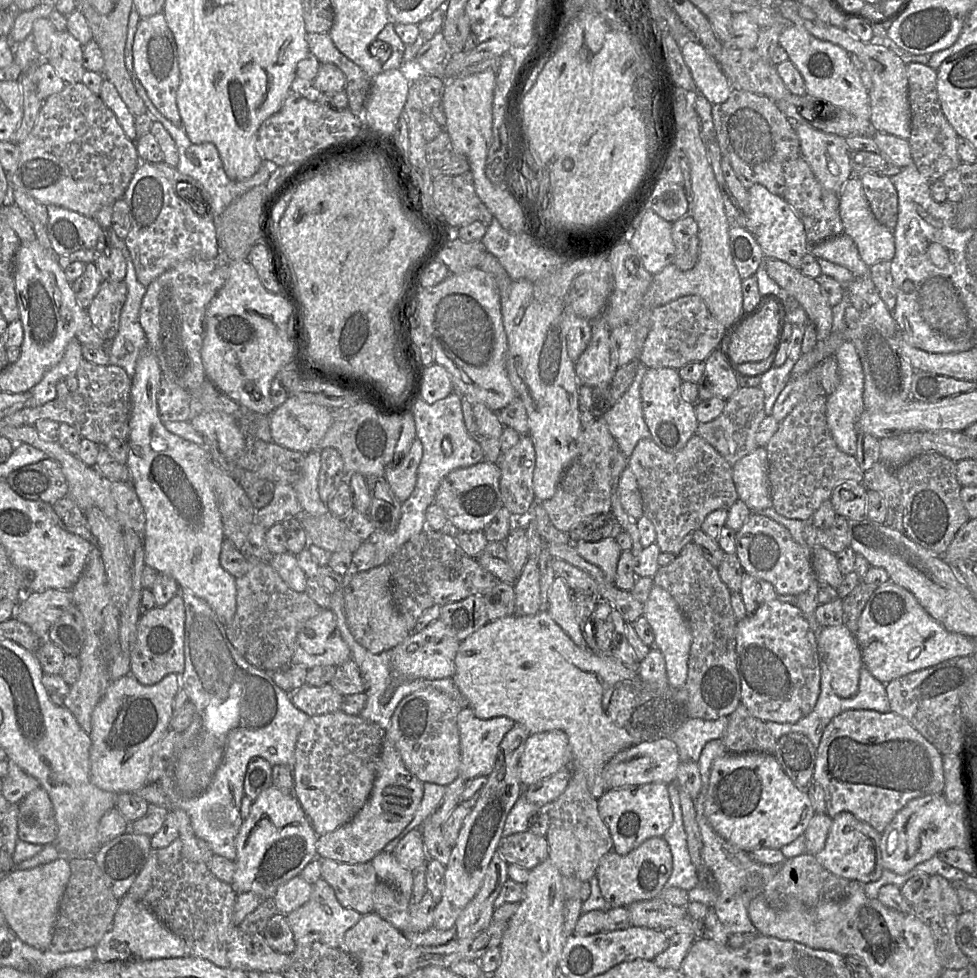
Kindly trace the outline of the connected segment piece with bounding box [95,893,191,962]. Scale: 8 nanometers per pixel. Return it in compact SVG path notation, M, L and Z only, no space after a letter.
M128 893L120 900L110 929L95 946L96 961L157 960L191 956L184 940L170 931L142 902Z

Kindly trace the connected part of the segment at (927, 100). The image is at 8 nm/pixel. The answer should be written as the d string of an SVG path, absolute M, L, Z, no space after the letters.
M920 63L906 64L908 77L908 100L911 111L911 131L907 139L911 157L918 171L934 182L950 170L955 170L961 160L957 153L958 135L947 121L936 89L937 71Z

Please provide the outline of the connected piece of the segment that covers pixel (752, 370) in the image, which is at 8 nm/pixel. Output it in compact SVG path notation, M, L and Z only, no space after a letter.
M767 301L733 334L725 354L738 374L762 375L773 366L777 325L777 305Z

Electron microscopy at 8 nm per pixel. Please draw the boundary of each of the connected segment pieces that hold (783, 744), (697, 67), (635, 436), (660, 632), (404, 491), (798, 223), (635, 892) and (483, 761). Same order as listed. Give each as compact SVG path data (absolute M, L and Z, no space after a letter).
M792 732L778 739L773 755L794 784L806 789L813 781L816 752L807 736Z
M690 40L682 43L681 52L698 92L712 105L725 102L732 92L731 84L707 50Z
M639 364L637 373L629 388L601 416L615 438L618 448L626 458L630 457L640 440L651 438L650 431L644 420L641 401L641 385L647 369L644 364Z
M654 584L644 603L643 616L654 632L654 646L659 649L666 663L668 684L672 690L681 689L688 675L688 660L692 644L692 633L688 620L680 610L675 599L661 586Z
M416 437L404 459L396 466L387 469L384 474L385 479L401 504L409 498L415 488L417 470L422 456L423 446Z
M753 185L748 193L749 208L745 228L755 237L765 257L801 269L802 259L810 248L802 221L783 197L772 194L764 186Z
M652 837L627 855L619 855L614 850L605 854L599 861L596 877L609 908L629 907L638 901L659 898L667 886L672 869L669 845L662 837Z
M470 707L462 708L457 717L460 734L460 777L471 780L475 777L487 777L494 769L501 741L516 724L508 717L490 719L478 718Z

